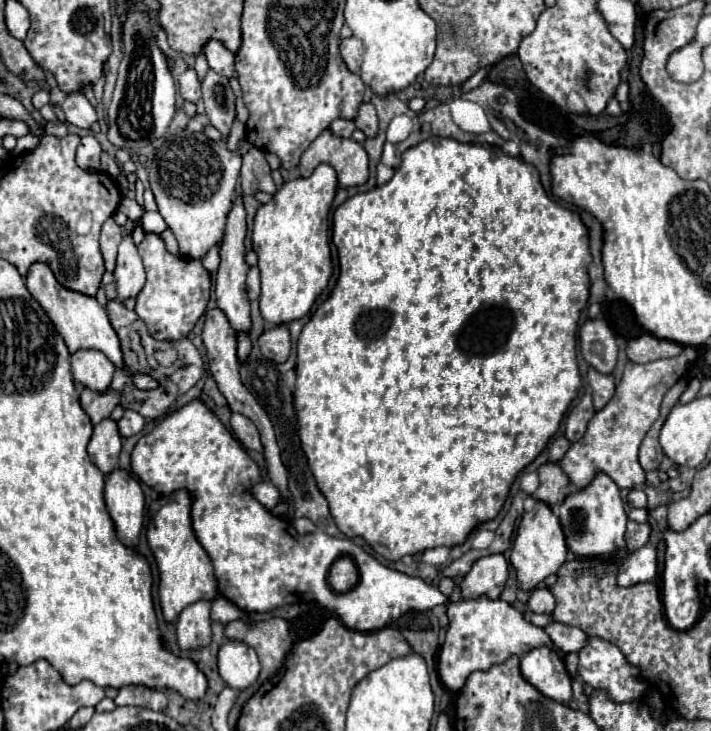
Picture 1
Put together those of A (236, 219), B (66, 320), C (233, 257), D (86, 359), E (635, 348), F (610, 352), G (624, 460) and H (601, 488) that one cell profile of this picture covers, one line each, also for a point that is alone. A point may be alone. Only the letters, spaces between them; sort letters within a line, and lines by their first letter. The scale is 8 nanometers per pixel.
A C
B
D
E
F
G
H

